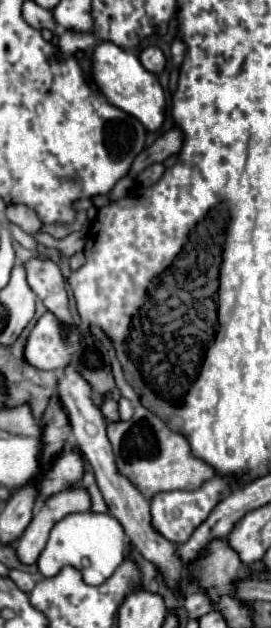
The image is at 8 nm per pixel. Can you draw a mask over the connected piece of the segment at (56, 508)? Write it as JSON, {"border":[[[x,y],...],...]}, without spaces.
{"border":[[[73,487],[73,491],[61,491],[61,495],[53,495],[53,499],[45,499],[35,509],[35,515],[25,529],[25,533],[17,539],[17,557],[25,565],[33,565],[43,551],[49,531],[57,521],[71,513],[83,513],[89,511],[91,499],[85,487]]]}

